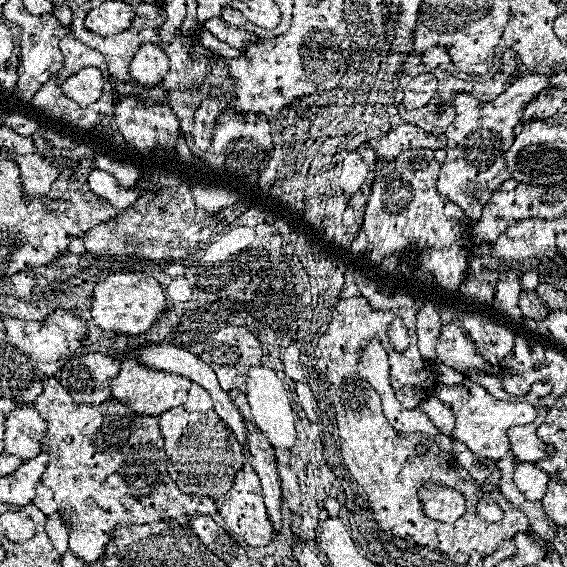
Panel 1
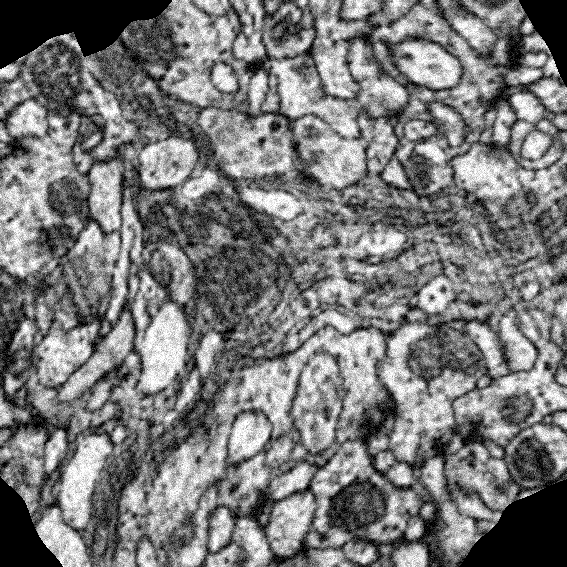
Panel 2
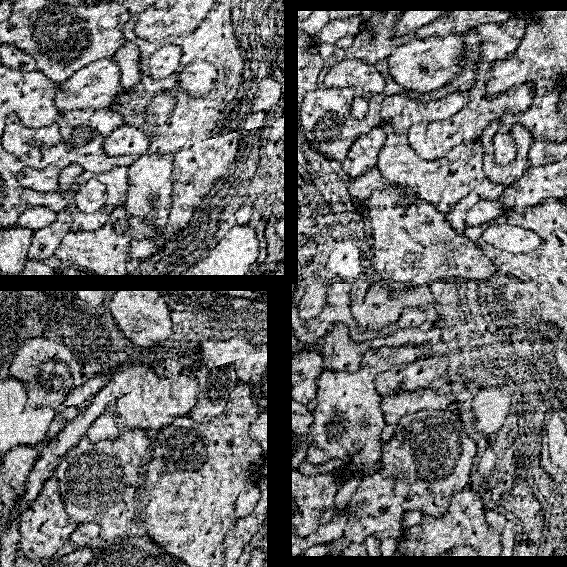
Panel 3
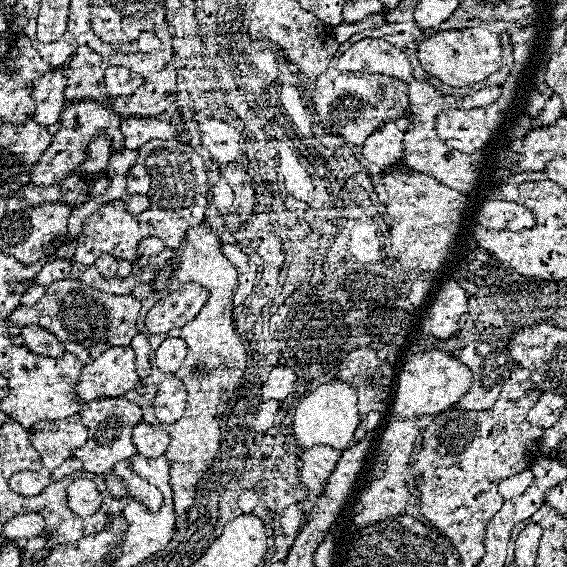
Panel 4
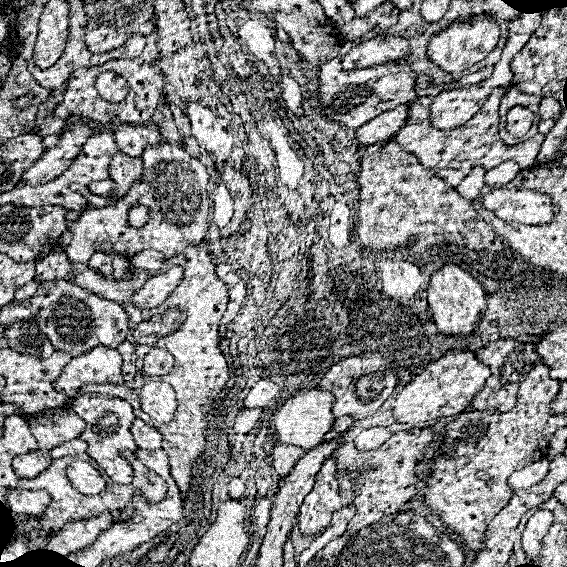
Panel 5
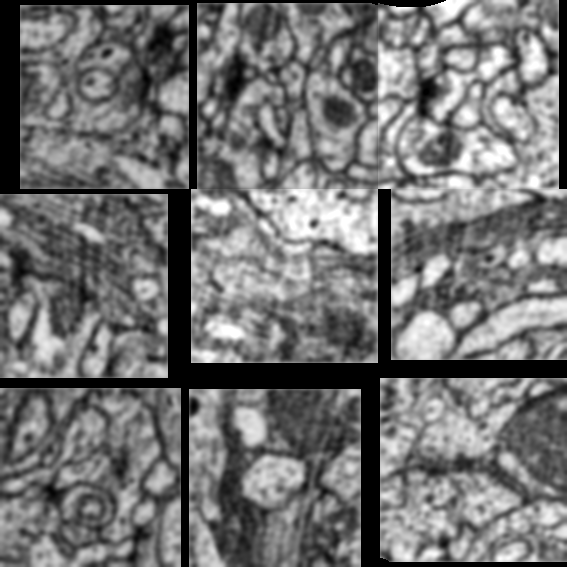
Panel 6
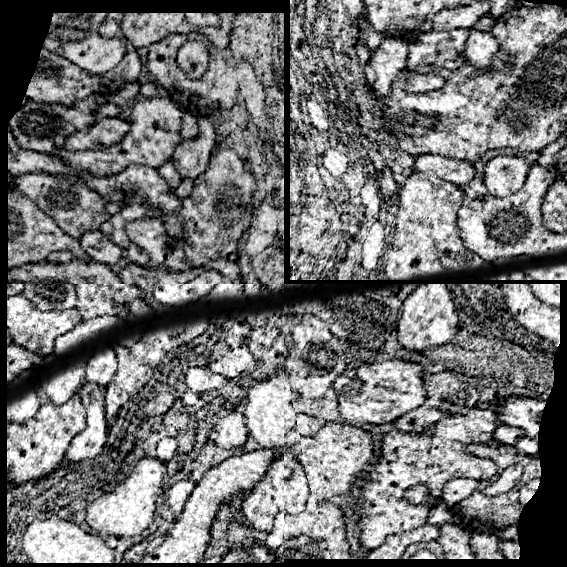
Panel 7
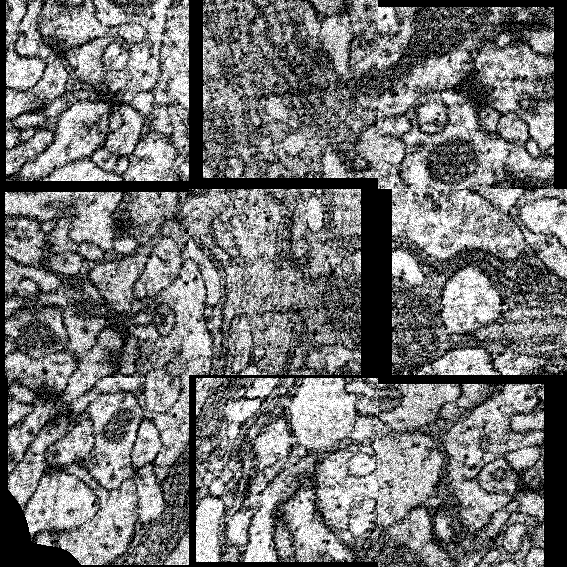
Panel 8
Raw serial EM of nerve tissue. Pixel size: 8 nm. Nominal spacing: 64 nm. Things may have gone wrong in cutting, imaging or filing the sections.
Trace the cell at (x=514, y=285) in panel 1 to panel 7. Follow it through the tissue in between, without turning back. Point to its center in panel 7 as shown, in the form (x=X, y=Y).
(x=102, y=287)

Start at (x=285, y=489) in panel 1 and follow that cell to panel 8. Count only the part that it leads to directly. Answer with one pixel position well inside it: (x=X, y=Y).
(x=237, y=529)

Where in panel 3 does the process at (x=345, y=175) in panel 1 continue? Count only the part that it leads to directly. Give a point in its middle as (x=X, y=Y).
(x=493, y=406)

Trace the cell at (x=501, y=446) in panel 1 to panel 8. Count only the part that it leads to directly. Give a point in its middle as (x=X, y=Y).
(x=116, y=417)

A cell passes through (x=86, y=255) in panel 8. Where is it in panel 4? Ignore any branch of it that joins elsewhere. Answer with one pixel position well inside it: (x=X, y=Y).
(x=109, y=268)

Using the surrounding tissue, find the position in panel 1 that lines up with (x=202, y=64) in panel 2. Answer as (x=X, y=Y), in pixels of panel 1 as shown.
(x=24, y=219)

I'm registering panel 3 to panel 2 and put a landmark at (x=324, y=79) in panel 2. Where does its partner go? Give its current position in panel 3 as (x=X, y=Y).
(x=441, y=150)

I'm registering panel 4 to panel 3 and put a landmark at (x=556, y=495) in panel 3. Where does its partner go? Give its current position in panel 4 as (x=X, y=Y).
(x=299, y=233)

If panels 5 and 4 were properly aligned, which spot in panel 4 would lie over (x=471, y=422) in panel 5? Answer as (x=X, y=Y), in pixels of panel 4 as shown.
(x=457, y=422)

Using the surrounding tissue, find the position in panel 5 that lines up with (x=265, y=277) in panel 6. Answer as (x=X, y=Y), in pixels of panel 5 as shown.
(x=273, y=272)

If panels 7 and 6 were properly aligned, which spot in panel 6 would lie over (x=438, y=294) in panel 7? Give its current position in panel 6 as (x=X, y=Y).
(x=245, y=484)

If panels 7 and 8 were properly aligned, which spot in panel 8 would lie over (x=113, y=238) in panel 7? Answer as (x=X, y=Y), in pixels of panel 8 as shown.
(x=64, y=250)

